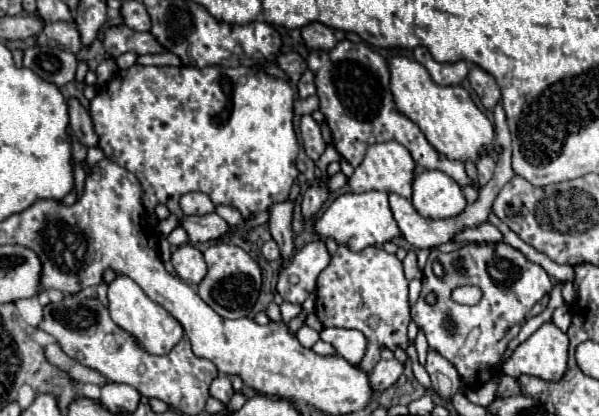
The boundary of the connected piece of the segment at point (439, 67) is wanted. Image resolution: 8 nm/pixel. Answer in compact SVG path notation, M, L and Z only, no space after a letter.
M424 46L414 50L414 60L422 62L422 66L428 70L432 80L440 86L456 86L468 76L468 64L464 60L456 64L440 64L432 60L430 52Z

